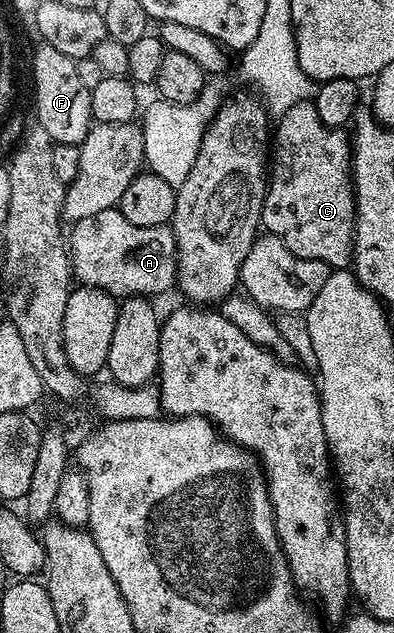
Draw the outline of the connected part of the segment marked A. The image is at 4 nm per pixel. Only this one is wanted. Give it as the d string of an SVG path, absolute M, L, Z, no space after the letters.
M114 207L110 210L102 210L91 218L75 221L71 228L72 274L81 285L109 292L117 298L125 296L156 298L159 292L168 292L174 288L176 284L176 236L168 224L134 226L134 222L126 222L119 207Z

